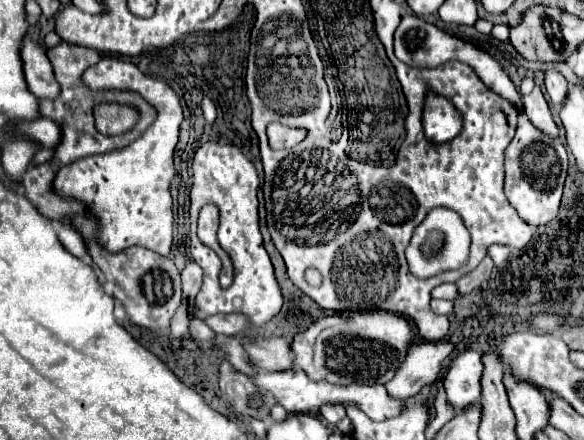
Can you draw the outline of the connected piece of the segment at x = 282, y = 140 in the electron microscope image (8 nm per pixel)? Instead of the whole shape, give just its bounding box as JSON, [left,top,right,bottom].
[268,122,306,150]

